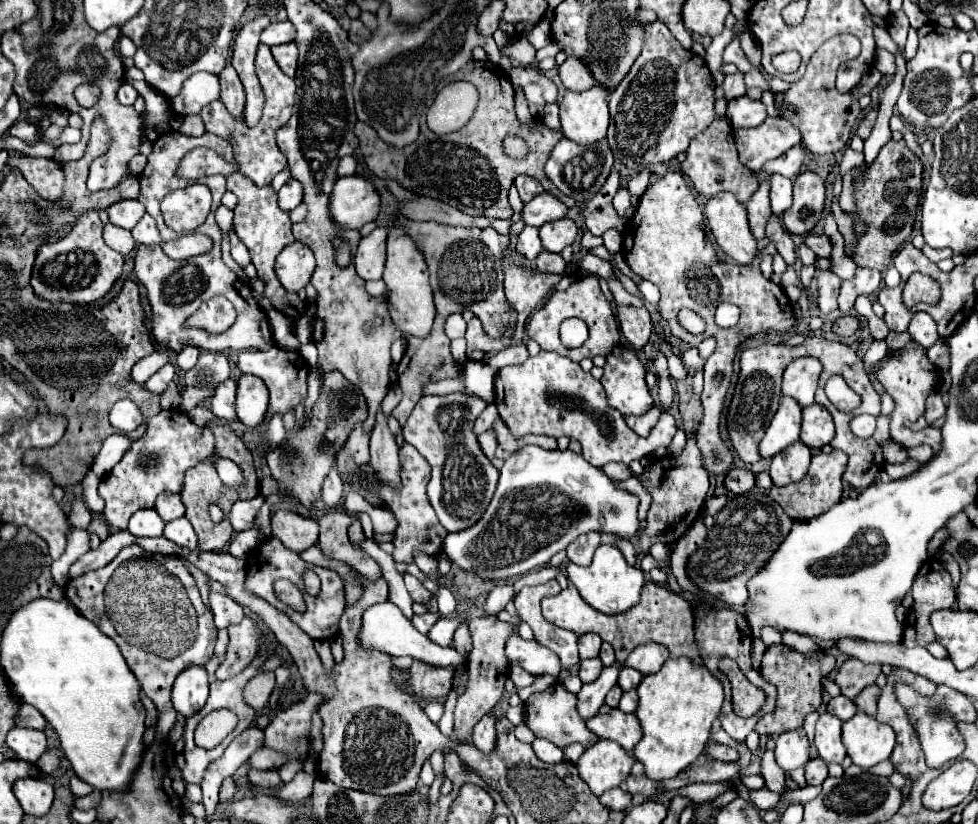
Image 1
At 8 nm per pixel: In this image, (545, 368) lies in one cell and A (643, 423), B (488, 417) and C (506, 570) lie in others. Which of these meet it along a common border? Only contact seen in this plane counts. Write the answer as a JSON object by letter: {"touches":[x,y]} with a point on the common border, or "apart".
{"A":{"touches":[637,432]},"B":{"touches":[497,409]},"C":{"touches":[589,462]}}

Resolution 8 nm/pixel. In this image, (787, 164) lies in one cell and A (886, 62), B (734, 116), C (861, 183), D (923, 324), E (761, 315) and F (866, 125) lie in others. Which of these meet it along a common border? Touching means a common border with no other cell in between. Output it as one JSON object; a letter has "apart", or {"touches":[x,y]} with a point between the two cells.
{"A":"apart","B":"apart","C":"apart","D":"apart","E":"apart","F":"apart"}

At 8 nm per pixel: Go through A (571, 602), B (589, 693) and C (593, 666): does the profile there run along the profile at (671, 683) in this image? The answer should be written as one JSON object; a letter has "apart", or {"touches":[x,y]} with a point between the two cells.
{"A":{"touches":[688,658]},"B":"apart","C":"apart"}

